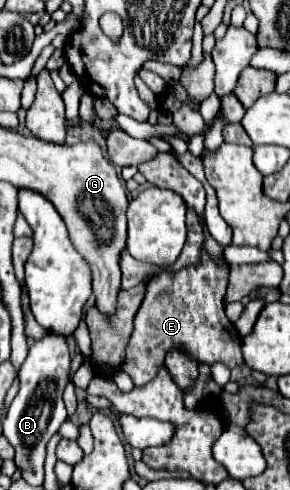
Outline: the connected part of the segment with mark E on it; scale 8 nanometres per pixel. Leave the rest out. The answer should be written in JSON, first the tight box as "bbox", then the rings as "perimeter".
{"bbox":[120,246,242,386],"perimeter":[[[202,246],[200,262],[178,272],[160,272],[160,276],[150,280],[146,298],[134,318],[126,360],[120,368],[130,374],[136,386],[144,386],[158,374],[166,352],[172,348],[184,348],[184,352],[188,352],[194,360],[208,366],[216,362],[226,364],[230,370],[242,366],[240,334],[224,312],[228,272],[228,262],[214,260]]]}

